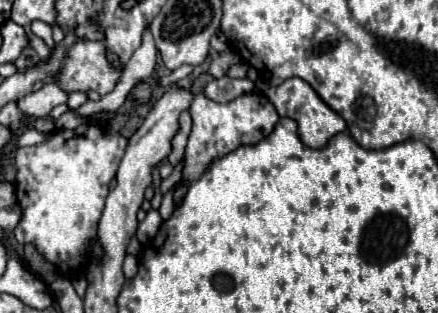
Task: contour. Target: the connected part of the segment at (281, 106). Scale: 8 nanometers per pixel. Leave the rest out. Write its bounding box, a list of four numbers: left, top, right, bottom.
[265,78,347,148]

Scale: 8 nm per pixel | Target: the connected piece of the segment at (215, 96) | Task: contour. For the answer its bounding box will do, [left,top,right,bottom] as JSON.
[205,76,255,102]

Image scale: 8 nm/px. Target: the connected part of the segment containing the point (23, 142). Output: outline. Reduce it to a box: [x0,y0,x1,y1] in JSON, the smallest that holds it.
[17,130,51,146]

